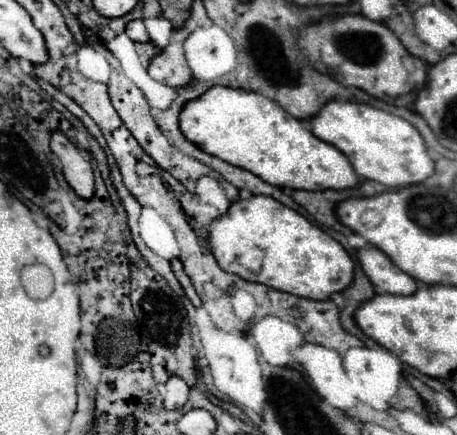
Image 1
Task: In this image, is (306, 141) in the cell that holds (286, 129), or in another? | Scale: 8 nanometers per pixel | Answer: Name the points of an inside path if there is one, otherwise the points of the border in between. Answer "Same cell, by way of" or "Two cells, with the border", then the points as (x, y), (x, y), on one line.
Same cell, by way of (296, 135)

